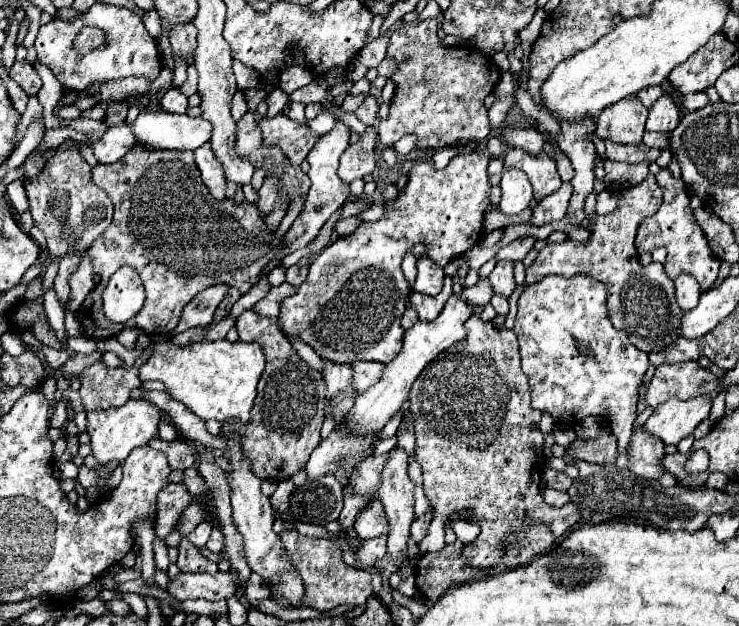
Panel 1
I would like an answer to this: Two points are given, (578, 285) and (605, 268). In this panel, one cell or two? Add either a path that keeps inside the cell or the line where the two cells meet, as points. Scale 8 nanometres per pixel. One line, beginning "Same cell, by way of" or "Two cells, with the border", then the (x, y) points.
Two cells, with the border (561, 276), (571, 278), (575, 275), (586, 275), (590, 278), (594, 278), (594, 280), (598, 280), (598, 282), (601, 282), (606, 287), (607, 291)

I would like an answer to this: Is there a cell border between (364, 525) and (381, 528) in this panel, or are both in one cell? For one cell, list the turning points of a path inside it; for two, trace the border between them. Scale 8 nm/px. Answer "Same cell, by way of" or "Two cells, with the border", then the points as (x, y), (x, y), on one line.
Same cell, by way of (373, 531)

